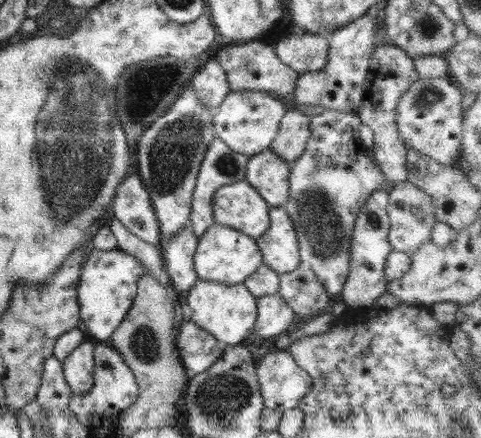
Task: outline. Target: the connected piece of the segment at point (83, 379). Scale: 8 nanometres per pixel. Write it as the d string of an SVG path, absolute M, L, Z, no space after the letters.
M95 341L79 344L63 362L64 378L71 394L89 392L93 385L93 350Z

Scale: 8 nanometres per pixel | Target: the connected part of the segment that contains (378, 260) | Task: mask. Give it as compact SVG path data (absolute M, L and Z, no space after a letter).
M389 189L375 191L366 198L366 204L360 208L355 218L354 231L352 232L351 259L349 275L344 283L340 300L344 301L352 310L374 308L376 300L385 294L385 262L387 256L394 251L388 236L390 236L390 221L387 213Z

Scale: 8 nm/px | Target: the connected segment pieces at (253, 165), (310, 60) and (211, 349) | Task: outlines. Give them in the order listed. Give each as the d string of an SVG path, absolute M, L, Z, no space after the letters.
M269 148L249 157L245 180L270 207L283 207L290 198L290 164Z
M328 31L320 34L300 33L299 37L286 37L274 44L278 58L298 74L320 73L326 66L329 49Z
M183 321L175 341L182 366L190 379L208 370L222 356L226 346L192 321Z

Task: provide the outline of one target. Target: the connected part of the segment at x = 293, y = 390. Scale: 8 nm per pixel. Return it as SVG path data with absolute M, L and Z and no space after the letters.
M289 351L268 352L256 365L256 372L266 408L280 412L294 408L310 390L310 374L297 365Z

